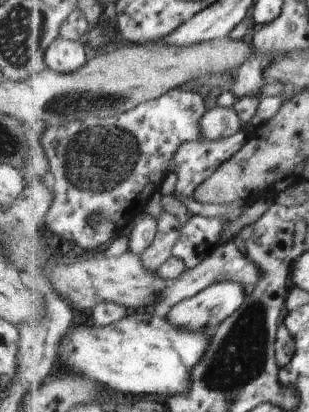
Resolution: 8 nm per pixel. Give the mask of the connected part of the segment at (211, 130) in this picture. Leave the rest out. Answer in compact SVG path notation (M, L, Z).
M217 107L210 109L202 118L202 141L218 142L238 135L242 128L242 118L233 107Z

